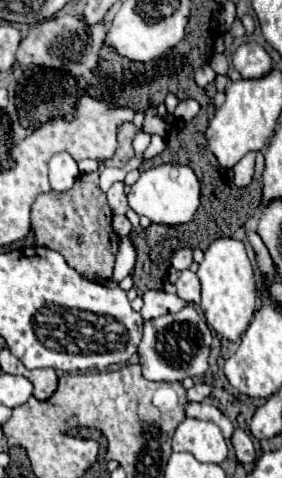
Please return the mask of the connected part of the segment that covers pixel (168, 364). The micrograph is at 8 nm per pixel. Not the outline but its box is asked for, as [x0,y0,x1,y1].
[138,304,212,382]

